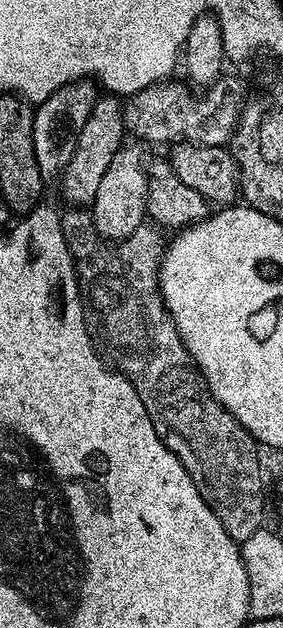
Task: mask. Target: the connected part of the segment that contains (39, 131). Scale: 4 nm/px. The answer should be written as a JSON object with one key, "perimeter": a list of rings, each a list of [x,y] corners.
{"perimeter":[[[78,79],[75,83],[68,83],[55,89],[55,93],[51,93],[51,97],[47,97],[47,101],[36,104],[33,112],[33,140],[35,141],[35,161],[39,161],[39,173],[42,179],[46,181],[60,180],[71,157],[75,157],[75,145],[79,145],[79,133],[83,133],[83,125],[87,125],[87,117],[91,117],[91,109],[98,98],[99,87],[96,82]]]}

